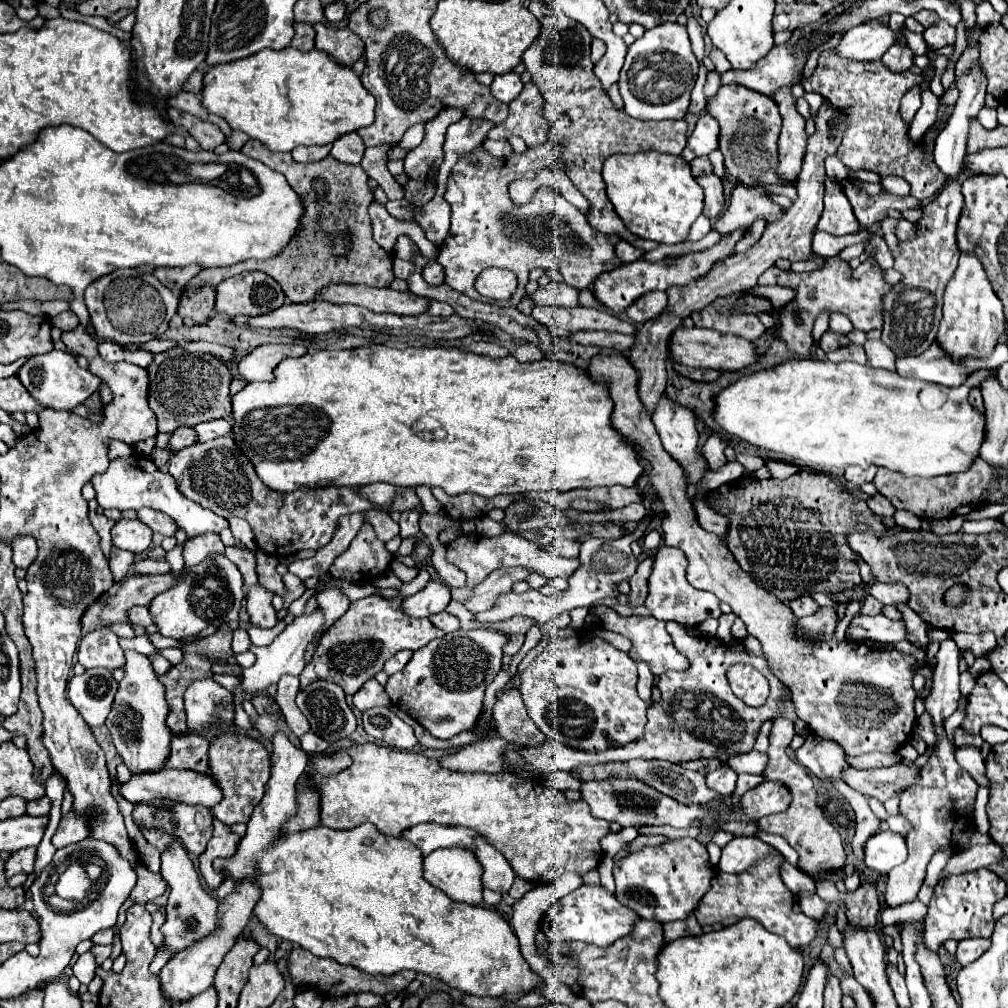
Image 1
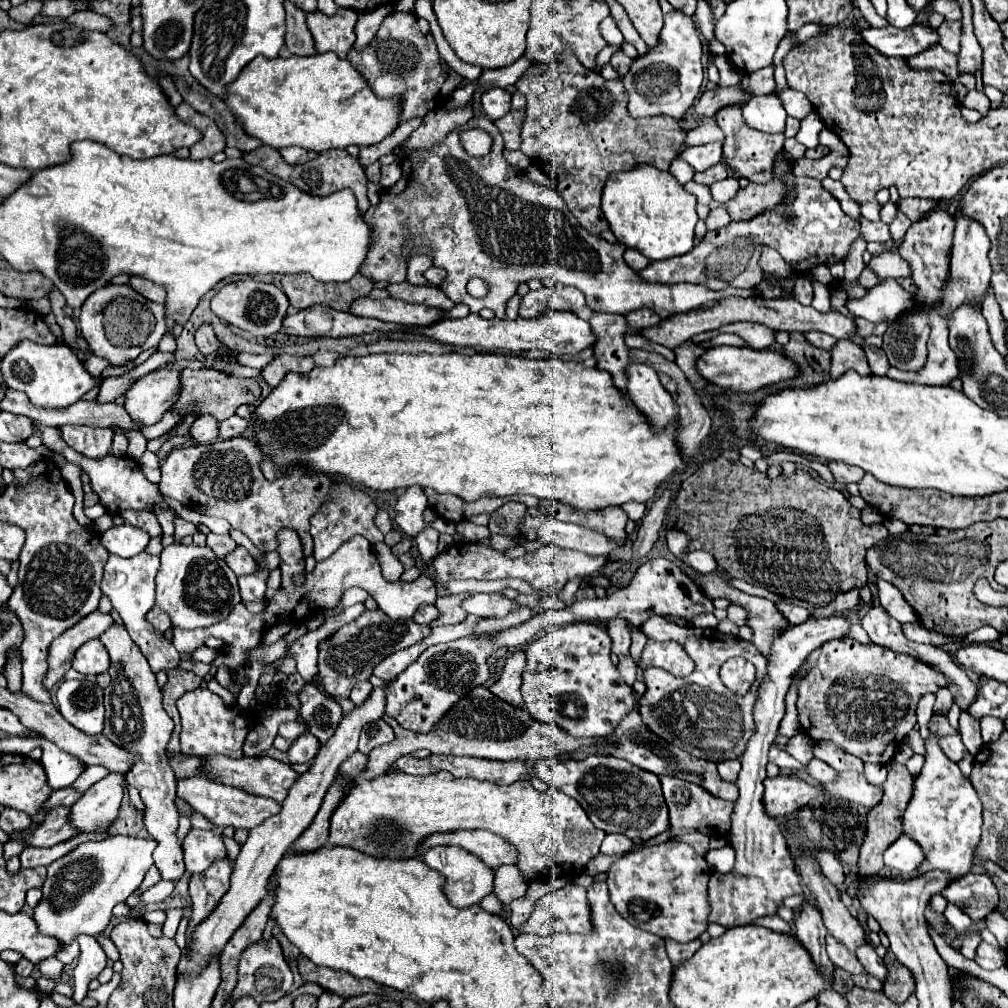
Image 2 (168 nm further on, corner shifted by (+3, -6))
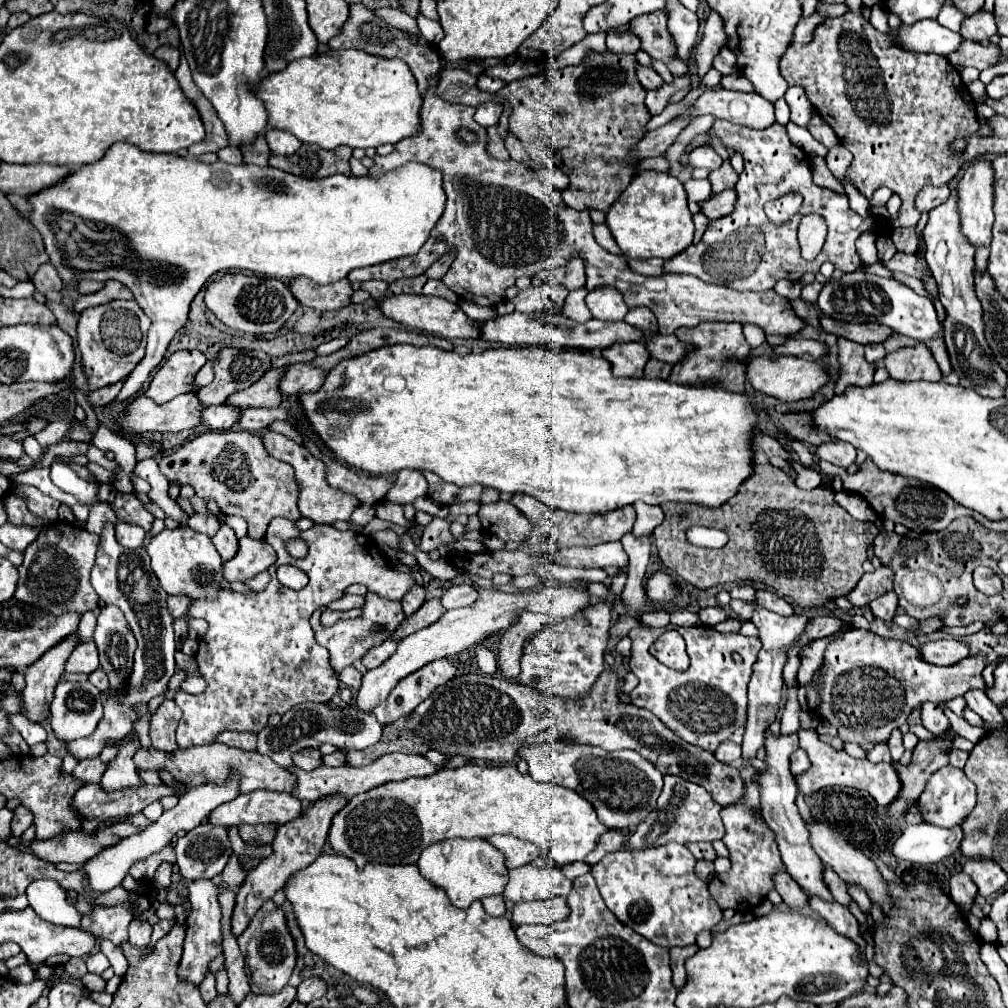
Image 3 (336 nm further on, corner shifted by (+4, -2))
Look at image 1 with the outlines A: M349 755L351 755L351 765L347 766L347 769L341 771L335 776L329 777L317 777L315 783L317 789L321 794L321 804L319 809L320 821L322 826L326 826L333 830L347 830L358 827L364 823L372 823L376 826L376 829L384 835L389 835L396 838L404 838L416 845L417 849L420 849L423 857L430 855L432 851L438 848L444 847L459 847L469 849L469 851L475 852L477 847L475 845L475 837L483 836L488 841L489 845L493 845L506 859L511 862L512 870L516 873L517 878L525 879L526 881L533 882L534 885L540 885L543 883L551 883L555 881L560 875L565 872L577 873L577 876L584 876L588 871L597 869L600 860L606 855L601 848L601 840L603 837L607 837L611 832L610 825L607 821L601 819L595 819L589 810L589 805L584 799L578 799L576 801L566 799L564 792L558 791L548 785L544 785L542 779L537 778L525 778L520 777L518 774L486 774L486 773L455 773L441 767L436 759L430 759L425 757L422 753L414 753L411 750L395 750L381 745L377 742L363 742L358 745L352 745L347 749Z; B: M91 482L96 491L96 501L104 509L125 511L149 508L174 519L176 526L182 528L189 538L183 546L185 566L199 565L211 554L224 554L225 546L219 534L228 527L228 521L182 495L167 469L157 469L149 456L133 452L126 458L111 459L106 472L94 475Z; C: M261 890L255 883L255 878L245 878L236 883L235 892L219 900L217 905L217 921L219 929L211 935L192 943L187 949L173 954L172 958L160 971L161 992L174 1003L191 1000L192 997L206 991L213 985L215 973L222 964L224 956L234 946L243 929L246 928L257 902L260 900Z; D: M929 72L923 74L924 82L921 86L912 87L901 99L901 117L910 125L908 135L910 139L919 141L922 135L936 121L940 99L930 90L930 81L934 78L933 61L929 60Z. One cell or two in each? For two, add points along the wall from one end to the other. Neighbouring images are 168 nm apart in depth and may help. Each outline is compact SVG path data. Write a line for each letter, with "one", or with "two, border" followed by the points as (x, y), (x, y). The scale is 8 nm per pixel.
A: two, border (479, 835), (473, 828), (467, 826), (422, 822), (411, 825), (403, 832), (401, 837)
B: two, border (218, 534), (206, 531), (189, 538)
C: one
D: two, border (921, 86), (921, 104), (909, 124)

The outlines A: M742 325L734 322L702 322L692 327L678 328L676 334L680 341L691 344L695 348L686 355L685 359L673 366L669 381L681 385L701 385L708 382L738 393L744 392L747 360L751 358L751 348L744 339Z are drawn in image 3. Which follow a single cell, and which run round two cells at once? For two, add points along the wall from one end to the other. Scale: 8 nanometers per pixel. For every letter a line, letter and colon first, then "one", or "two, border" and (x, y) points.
A: one

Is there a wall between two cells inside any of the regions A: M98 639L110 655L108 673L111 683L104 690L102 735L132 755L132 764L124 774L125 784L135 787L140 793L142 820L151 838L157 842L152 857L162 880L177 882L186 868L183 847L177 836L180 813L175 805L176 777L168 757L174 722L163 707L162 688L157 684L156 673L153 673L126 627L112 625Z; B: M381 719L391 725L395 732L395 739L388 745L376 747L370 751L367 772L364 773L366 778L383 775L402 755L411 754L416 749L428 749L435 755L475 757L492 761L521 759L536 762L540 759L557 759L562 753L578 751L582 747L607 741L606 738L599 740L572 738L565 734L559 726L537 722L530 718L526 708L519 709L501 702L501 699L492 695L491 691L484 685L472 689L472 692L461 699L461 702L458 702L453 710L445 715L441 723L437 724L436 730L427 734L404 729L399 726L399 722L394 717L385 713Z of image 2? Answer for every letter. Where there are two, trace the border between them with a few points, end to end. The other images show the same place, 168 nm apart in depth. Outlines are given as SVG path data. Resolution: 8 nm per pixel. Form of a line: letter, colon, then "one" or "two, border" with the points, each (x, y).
A: one
B: one

